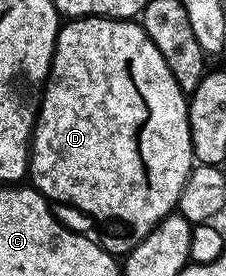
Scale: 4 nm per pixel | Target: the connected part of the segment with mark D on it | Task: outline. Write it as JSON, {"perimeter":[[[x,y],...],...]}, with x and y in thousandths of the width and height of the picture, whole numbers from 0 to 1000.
{"perimeter":[[[358,58],[314,65],[265,98],[243,141],[243,192],[226,214],[226,261],[208,275],[208,304],[190,315],[190,362],[173,377],[173,420],[155,435],[155,478],[137,493],[137,558],[128,569],[128,652],[168,696],[212,728],[261,739],[319,739],[354,754],[385,783],[407,783],[429,808],[456,812],[447,880],[469,913],[513,935],[558,931],[566,913],[712,808],[735,783],[779,764],[792,707],[836,645],[854,605],[845,558],[845,489],[836,486],[832,337],[783,312],[783,283],[765,283],[765,254],[730,239],[730,210],[712,210],[712,181],[677,167],[659,123],[642,123],[628,83],[575,72],[487,72],[478,58]]]}

